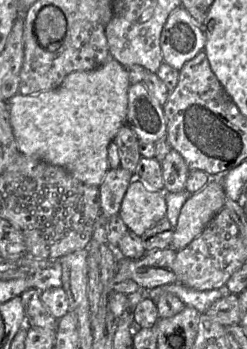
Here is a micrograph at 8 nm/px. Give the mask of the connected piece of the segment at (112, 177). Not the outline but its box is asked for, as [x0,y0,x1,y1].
[99,167,135,218]

